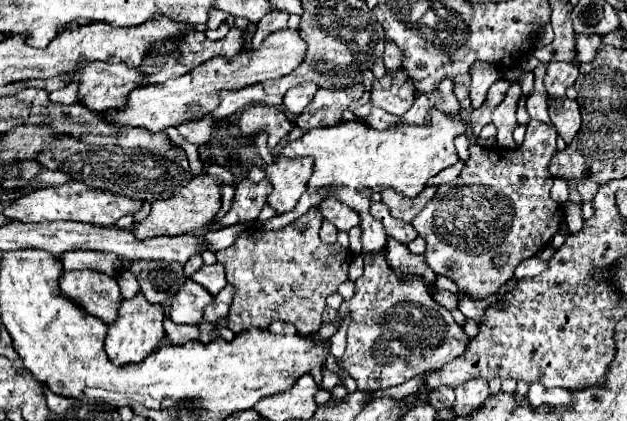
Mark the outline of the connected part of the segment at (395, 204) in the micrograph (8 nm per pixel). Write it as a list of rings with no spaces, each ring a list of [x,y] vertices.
[[[426,186],[416,198],[406,198],[402,194],[396,194],[392,190],[382,192],[382,202],[390,208],[390,214],[394,218],[400,218],[404,222],[412,222],[414,216],[432,200],[436,194],[436,186]]]

